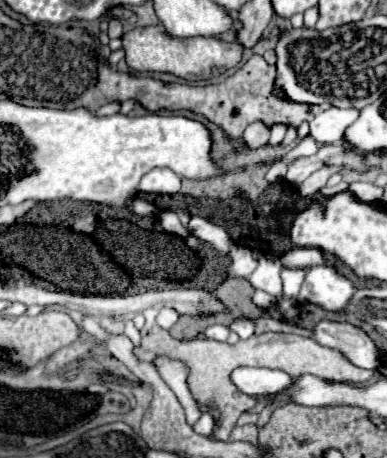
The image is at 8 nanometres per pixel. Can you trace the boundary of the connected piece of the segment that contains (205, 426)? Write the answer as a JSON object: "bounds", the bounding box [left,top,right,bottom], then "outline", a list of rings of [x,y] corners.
{"bounds":[194,412,214,436],"outline":[[[204,412],[202,418],[194,424],[194,430],[196,430],[198,434],[206,434],[206,436],[210,436],[212,430],[214,430],[214,418],[212,418],[208,412]]]}

